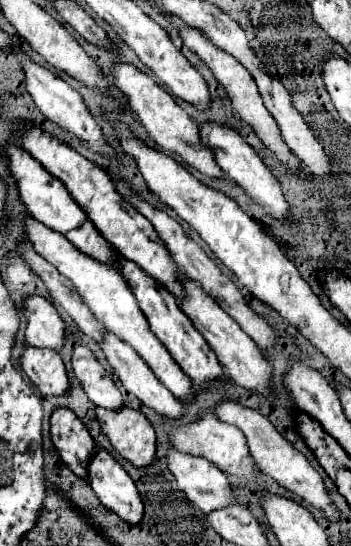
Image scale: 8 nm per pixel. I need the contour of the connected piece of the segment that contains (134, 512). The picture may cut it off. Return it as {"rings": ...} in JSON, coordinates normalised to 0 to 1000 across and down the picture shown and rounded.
{"rings":[[[274,826],[262,848],[251,852],[251,885],[262,888],[296,929],[325,936],[348,954],[370,962],[393,962],[405,954],[405,910],[370,870],[308,826]]]}

